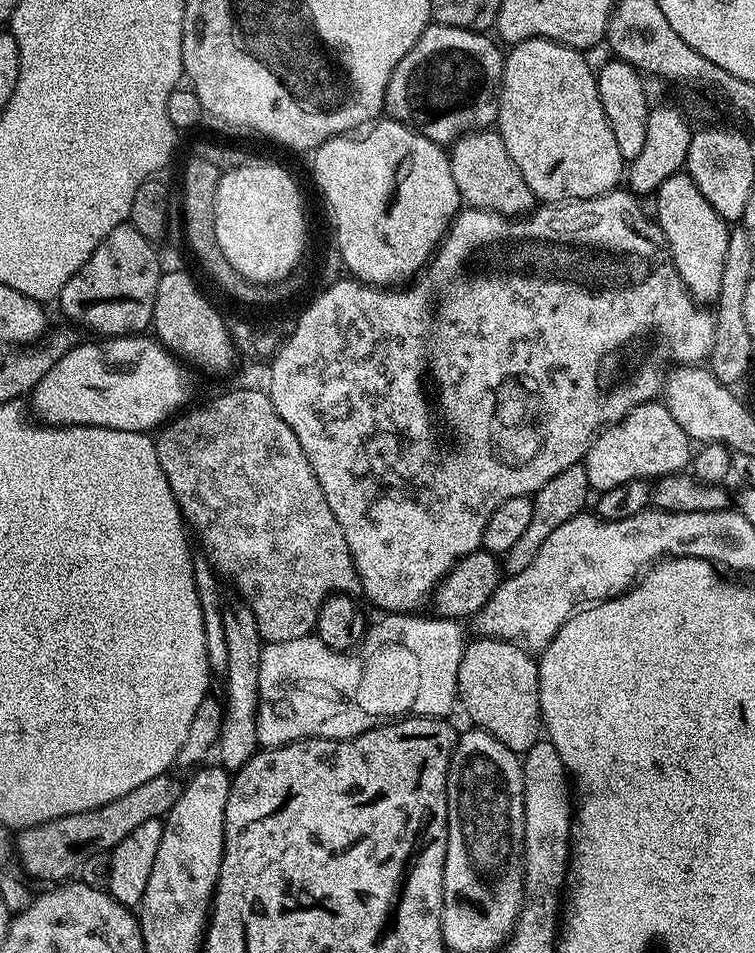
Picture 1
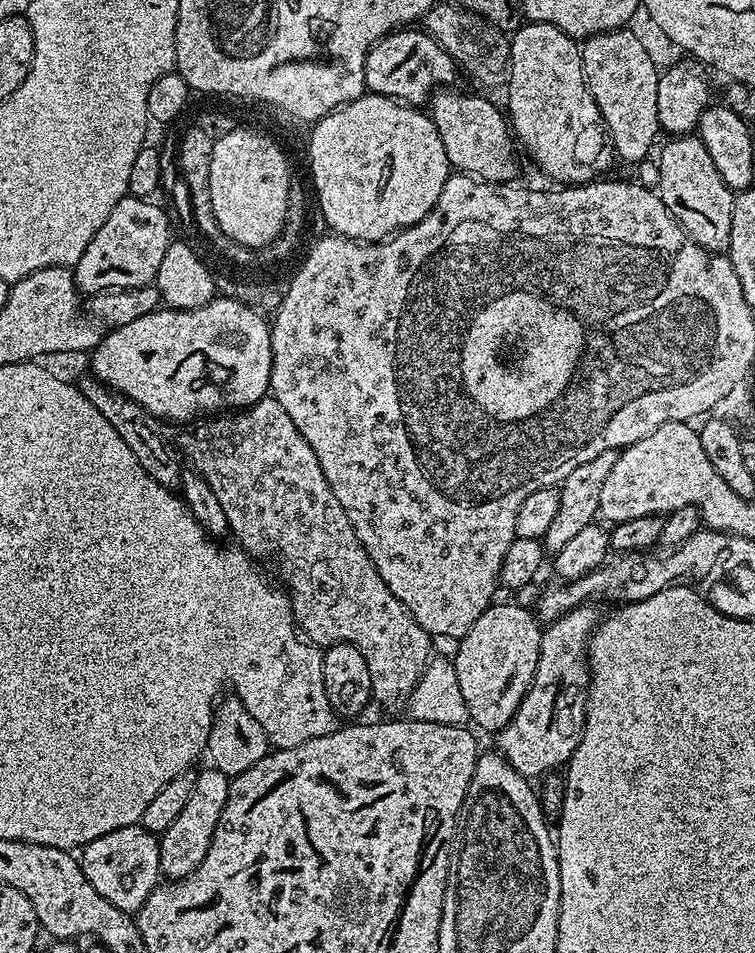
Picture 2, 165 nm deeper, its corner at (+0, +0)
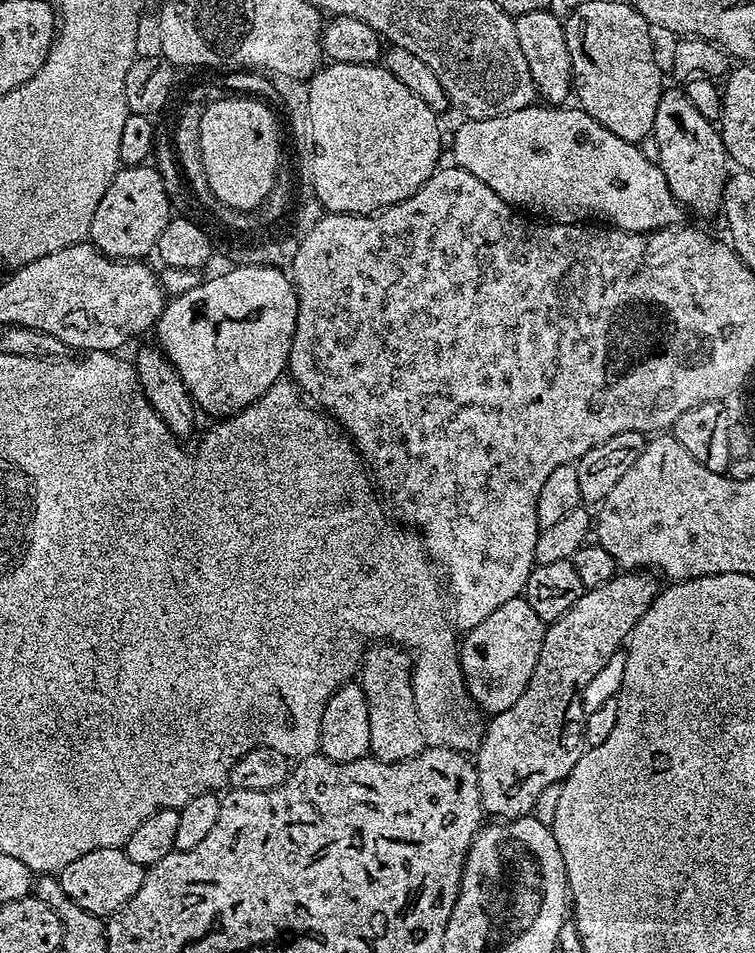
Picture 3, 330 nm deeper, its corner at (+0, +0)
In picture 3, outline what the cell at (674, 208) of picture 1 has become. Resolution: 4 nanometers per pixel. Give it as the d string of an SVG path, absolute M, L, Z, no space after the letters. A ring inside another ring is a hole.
M669 87L658 98L658 110L654 114L651 139L658 142L658 158L655 163L659 164L670 194L680 204L681 209L688 211L689 208L696 216L712 216L715 212L717 215L721 211L724 199L724 183L730 175L729 169L724 169L724 164L729 163L729 158L724 150L719 127L713 121L702 118L702 114L694 110L690 98L686 98L679 87Z

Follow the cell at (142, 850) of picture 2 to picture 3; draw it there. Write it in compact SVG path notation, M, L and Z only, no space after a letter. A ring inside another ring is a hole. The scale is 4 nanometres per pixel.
M107 848L90 850L90 854L82 854L82 858L70 862L70 866L58 873L58 879L70 902L78 902L82 910L107 918L126 902L130 902L134 894L138 894L138 886L142 886L145 871L138 862L130 862L123 848Z

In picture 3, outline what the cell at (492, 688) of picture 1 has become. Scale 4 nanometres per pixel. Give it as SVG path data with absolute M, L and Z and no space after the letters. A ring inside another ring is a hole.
M519 595L498 606L494 614L489 614L483 622L478 622L478 626L463 633L458 644L460 669L468 696L481 713L510 710L510 706L518 702L522 690L526 690L526 682L530 682L530 674L534 674L538 654L542 654L545 627L545 620L538 618L530 602Z

